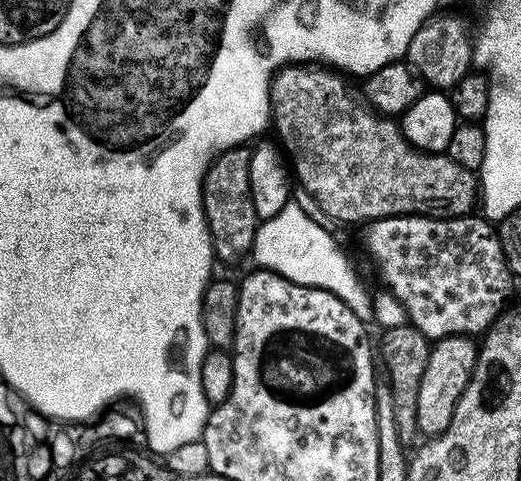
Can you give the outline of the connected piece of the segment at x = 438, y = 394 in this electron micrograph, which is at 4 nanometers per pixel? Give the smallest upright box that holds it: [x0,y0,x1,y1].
[416,334,479,436]

